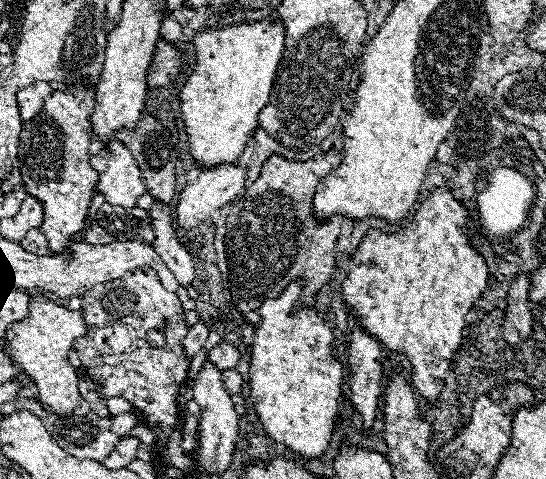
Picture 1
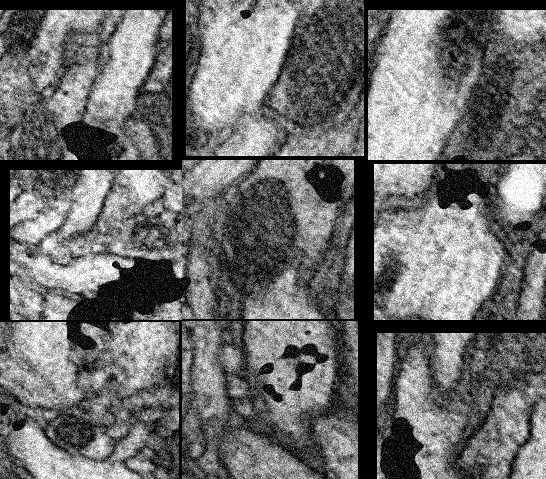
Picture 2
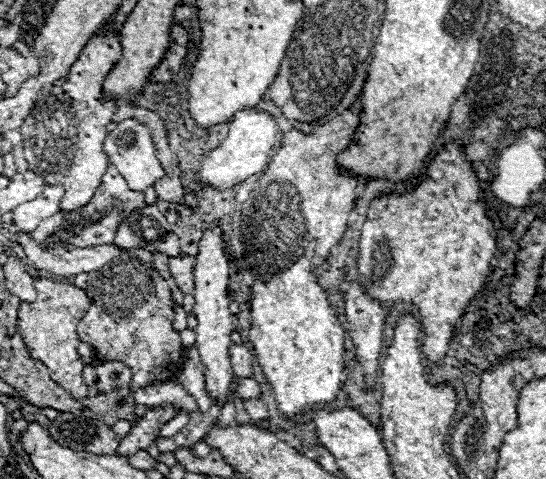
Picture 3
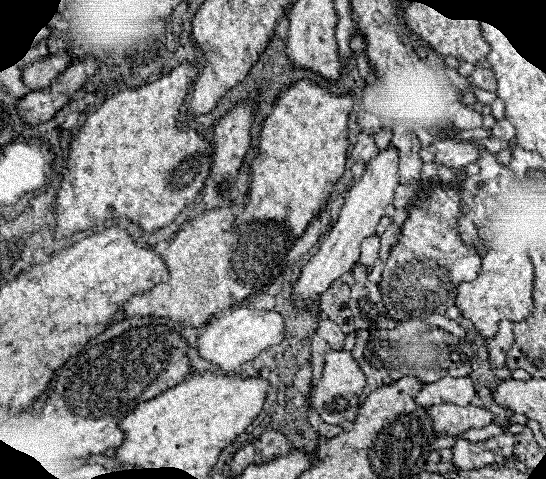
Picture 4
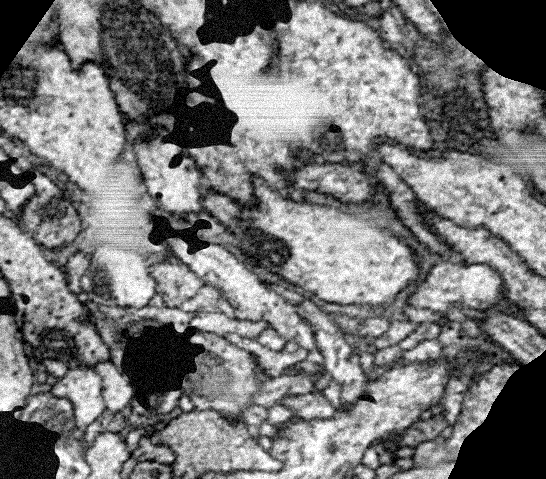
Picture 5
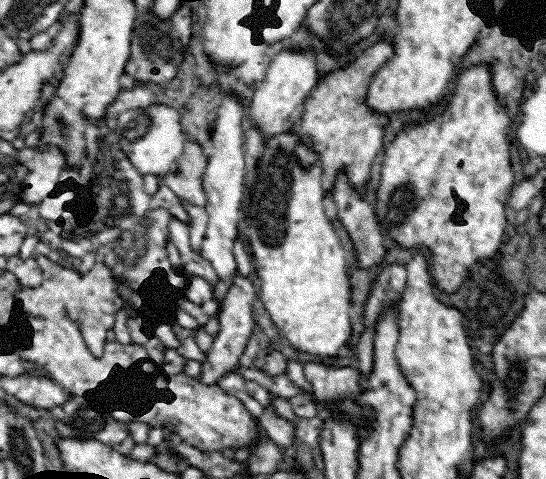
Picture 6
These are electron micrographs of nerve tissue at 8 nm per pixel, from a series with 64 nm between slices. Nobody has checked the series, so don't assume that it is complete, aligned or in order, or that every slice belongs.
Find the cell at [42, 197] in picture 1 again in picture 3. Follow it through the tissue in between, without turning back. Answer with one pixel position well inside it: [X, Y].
[64, 137]

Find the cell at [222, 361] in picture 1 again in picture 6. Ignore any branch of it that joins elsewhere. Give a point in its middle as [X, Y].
[276, 365]

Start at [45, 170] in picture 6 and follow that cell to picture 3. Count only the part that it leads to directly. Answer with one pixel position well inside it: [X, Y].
[26, 186]

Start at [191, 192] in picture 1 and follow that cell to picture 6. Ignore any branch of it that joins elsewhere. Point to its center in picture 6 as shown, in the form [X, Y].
[277, 106]

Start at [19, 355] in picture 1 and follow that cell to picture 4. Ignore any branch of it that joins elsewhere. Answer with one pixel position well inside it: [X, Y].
[501, 289]

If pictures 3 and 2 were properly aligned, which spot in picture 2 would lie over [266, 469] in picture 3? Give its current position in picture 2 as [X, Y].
[260, 470]

